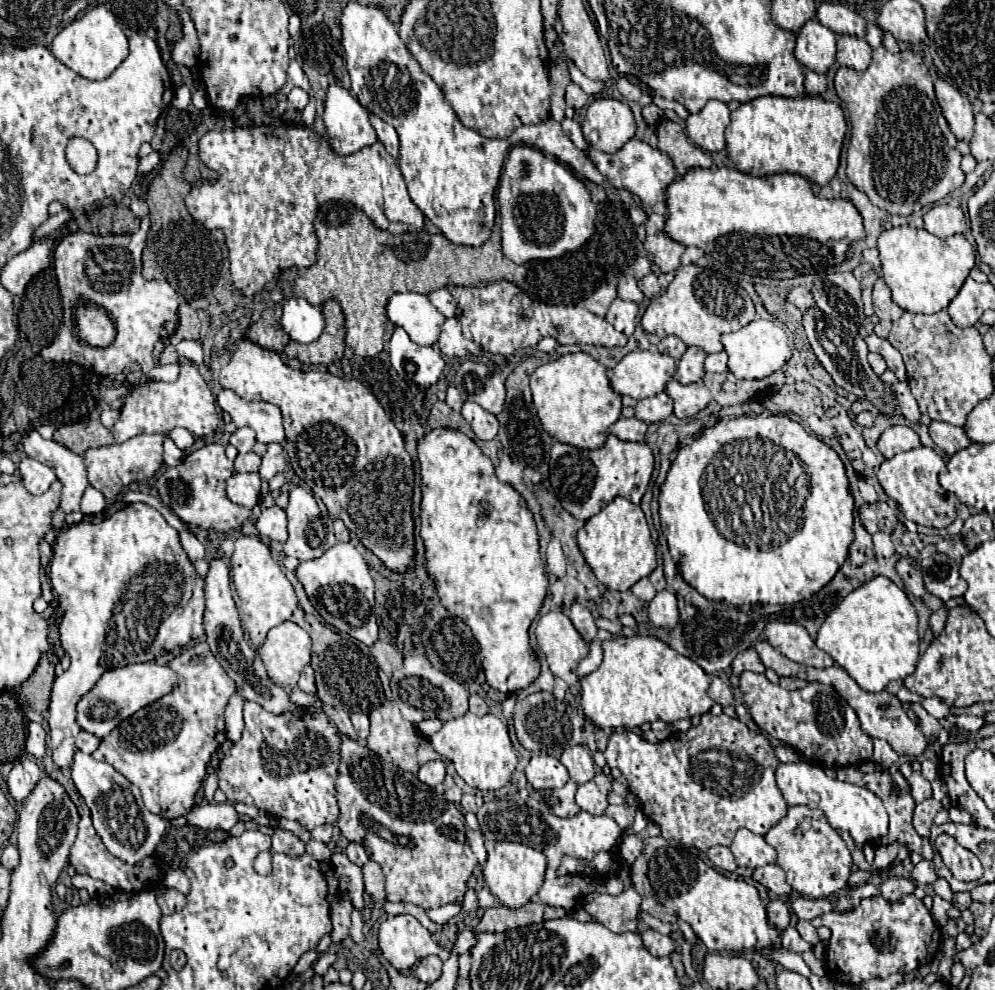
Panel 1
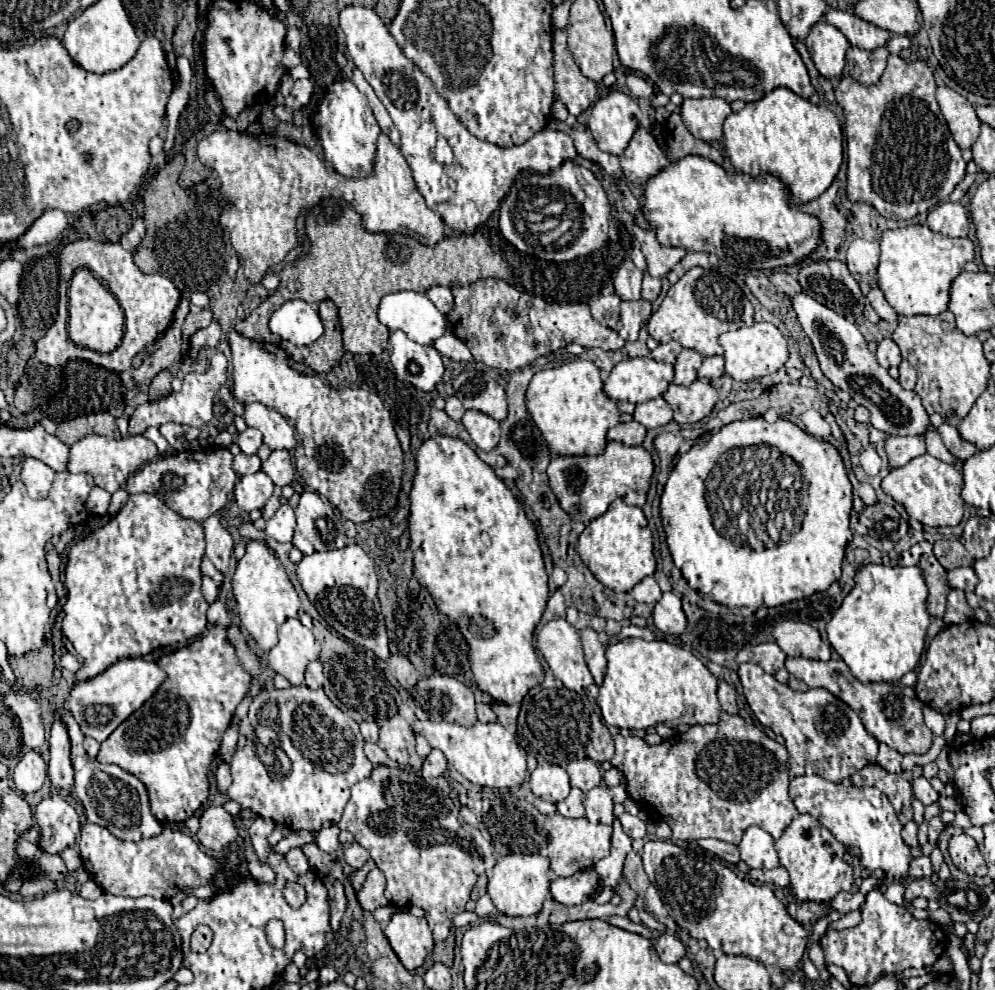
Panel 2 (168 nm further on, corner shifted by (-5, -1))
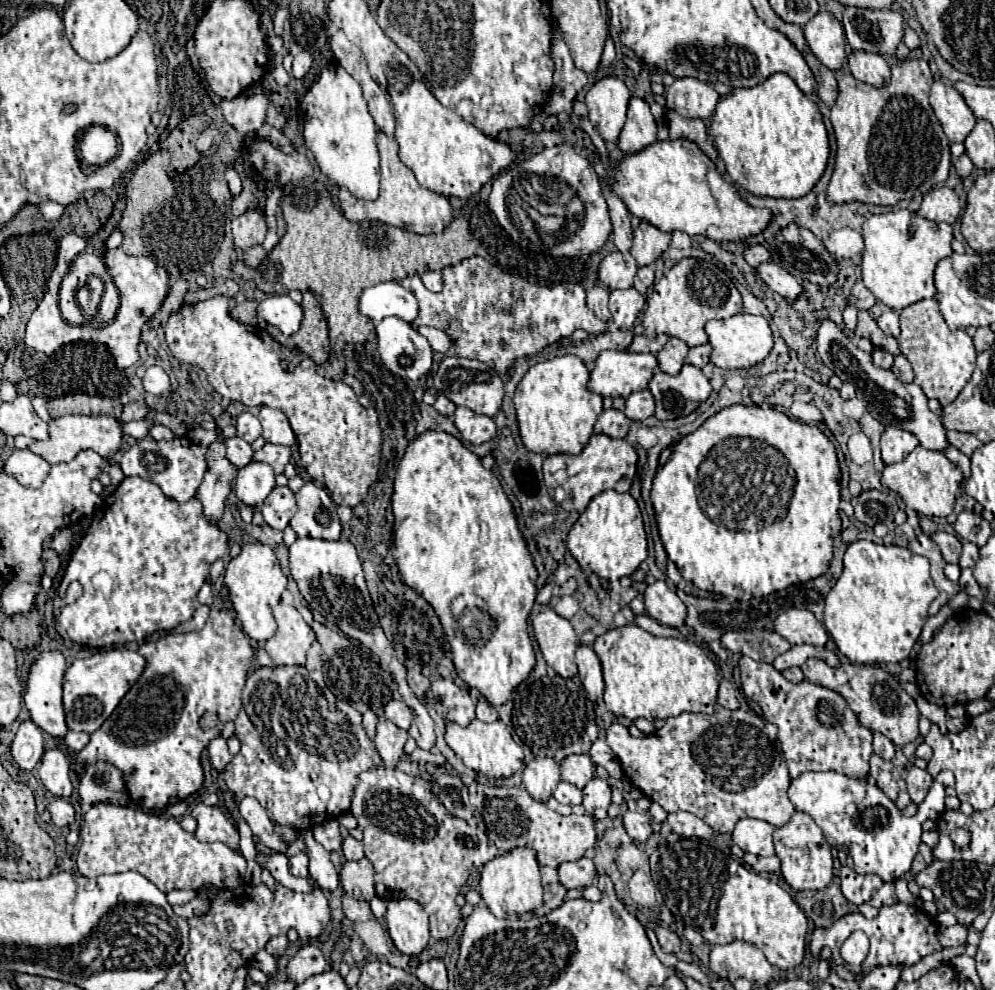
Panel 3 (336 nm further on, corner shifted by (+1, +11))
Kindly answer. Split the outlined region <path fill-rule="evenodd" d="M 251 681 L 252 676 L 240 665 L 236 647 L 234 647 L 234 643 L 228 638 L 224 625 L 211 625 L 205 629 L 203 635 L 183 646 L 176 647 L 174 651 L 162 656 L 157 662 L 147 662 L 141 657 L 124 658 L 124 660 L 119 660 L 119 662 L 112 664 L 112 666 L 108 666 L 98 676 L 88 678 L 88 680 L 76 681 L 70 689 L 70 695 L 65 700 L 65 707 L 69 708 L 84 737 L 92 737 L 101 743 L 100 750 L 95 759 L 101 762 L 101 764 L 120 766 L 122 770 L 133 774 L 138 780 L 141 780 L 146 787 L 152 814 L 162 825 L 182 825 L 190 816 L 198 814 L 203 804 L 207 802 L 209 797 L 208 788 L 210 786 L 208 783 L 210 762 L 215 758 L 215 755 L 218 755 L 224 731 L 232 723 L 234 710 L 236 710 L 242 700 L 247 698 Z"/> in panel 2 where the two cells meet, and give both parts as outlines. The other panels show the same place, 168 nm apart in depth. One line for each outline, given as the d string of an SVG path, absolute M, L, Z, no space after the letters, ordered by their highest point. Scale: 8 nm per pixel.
M224 625L208 626L203 635L183 646L176 647L170 654L162 656L162 658L157 661L157 664L165 672L163 684L156 689L156 693L153 693L152 697L145 700L140 708L137 708L135 712L132 712L132 714L130 714L130 716L128 716L128 718L126 718L126 720L124 720L124 722L122 722L122 724L120 724L120 726L104 740L104 742L101 742L100 750L95 759L98 760L98 762L101 762L101 764L114 764L120 766L122 770L129 774L133 774L138 780L141 780L146 787L152 814L162 825L182 825L183 822L190 818L190 816L198 814L203 804L207 802L209 797L208 788L210 786L208 783L210 762L215 758L215 755L218 755L224 731L226 731L228 726L232 723L234 710L236 710L240 702L246 699L247 694L249 694L252 676L240 665L236 647L234 647L234 643L228 638Z
M141 657L124 658L108 666L104 672L76 681L65 700L72 717L78 723L84 737L92 737L101 743L132 714L144 704L145 700L156 693L165 680L165 672L157 662L146 661Z

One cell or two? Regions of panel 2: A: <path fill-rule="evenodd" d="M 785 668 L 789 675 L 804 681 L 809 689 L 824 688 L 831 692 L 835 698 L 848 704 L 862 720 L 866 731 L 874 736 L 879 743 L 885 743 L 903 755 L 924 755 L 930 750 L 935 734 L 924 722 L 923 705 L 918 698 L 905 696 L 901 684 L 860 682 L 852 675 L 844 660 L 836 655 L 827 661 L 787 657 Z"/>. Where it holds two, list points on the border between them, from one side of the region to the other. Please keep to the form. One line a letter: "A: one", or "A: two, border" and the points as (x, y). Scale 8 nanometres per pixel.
A: one

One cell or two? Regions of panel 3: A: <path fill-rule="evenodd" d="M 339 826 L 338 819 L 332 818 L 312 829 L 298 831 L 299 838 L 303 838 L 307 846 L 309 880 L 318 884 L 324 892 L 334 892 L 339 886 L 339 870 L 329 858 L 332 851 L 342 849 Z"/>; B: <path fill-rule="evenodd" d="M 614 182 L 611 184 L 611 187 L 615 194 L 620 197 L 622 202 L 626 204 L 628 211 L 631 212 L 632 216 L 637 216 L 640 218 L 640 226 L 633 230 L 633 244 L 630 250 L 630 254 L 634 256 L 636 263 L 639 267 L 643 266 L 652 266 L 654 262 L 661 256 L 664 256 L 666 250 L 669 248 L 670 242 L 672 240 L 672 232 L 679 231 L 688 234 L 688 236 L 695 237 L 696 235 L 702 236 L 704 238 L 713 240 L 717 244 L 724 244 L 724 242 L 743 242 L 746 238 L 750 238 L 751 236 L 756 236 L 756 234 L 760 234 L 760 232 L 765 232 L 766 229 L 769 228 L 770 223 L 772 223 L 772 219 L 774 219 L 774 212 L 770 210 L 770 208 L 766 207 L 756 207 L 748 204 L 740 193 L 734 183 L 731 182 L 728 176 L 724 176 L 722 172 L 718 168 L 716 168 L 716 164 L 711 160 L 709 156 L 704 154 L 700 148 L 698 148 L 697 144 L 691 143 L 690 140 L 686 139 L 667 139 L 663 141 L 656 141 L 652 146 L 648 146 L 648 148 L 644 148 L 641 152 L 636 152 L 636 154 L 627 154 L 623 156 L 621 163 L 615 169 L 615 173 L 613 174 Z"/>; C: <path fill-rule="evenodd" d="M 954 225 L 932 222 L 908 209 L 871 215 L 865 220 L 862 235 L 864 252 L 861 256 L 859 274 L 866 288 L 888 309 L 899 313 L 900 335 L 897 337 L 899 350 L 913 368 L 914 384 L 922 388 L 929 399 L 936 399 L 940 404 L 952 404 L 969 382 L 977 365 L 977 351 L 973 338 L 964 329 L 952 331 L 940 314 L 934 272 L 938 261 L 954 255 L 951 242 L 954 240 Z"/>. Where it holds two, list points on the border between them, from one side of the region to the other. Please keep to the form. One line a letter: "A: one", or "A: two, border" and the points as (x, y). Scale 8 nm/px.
A: two, border (311, 829), (312, 836), (329, 853)
B: two, border (641, 221), (647, 221), (661, 231), (670, 233)
C: two, border (935, 297), (914, 301), (897, 311)

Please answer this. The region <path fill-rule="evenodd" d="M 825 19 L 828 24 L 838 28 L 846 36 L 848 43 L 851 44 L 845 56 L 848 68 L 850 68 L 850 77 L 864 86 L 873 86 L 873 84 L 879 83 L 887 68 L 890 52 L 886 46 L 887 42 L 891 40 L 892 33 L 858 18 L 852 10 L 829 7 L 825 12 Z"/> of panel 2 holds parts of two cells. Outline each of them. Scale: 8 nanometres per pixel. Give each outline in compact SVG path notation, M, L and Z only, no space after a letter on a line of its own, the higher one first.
M829 7L825 12L825 19L828 24L838 28L846 36L851 47L858 47L862 50L886 47L892 37L892 33L888 30L878 28L878 26L858 18L852 10Z
M849 47L845 60L850 68L850 77L864 86L879 83L887 68L889 55L886 47L876 50Z

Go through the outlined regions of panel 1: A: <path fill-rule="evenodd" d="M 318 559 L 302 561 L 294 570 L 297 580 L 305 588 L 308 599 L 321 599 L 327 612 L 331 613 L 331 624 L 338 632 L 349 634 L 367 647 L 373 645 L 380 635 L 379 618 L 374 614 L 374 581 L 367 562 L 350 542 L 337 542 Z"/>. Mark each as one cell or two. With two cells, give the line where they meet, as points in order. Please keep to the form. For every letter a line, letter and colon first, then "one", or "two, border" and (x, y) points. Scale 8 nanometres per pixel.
A: one

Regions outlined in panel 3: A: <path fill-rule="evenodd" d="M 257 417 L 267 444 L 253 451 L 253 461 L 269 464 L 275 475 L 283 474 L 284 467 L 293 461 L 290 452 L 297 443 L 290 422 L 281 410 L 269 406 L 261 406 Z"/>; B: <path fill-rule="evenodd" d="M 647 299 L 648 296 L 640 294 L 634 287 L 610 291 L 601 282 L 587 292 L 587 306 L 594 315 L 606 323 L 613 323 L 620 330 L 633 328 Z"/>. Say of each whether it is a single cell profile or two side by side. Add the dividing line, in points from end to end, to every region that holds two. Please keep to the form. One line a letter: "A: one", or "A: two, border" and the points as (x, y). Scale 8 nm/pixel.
A: two, border (267, 443), (270, 441), (292, 448)
B: two, border (611, 291), (608, 297), (610, 321)

